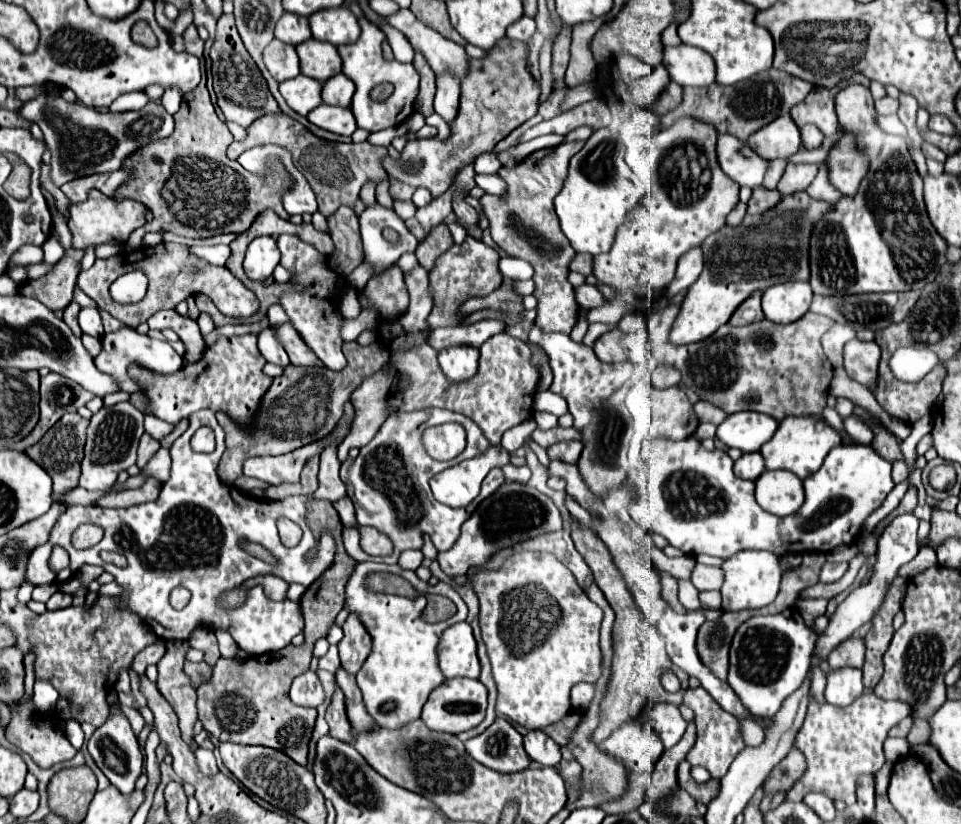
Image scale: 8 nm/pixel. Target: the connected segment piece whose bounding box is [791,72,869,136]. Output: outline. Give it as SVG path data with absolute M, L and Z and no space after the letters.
M857 72L853 78L843 80L837 88L813 88L805 102L799 102L797 106L793 106L791 110L791 118L795 120L797 126L803 124L815 124L825 136L831 136L837 130L837 112L835 112L835 104L833 98L839 92L839 88L853 84L853 82L861 82L863 86L869 86L869 80Z

